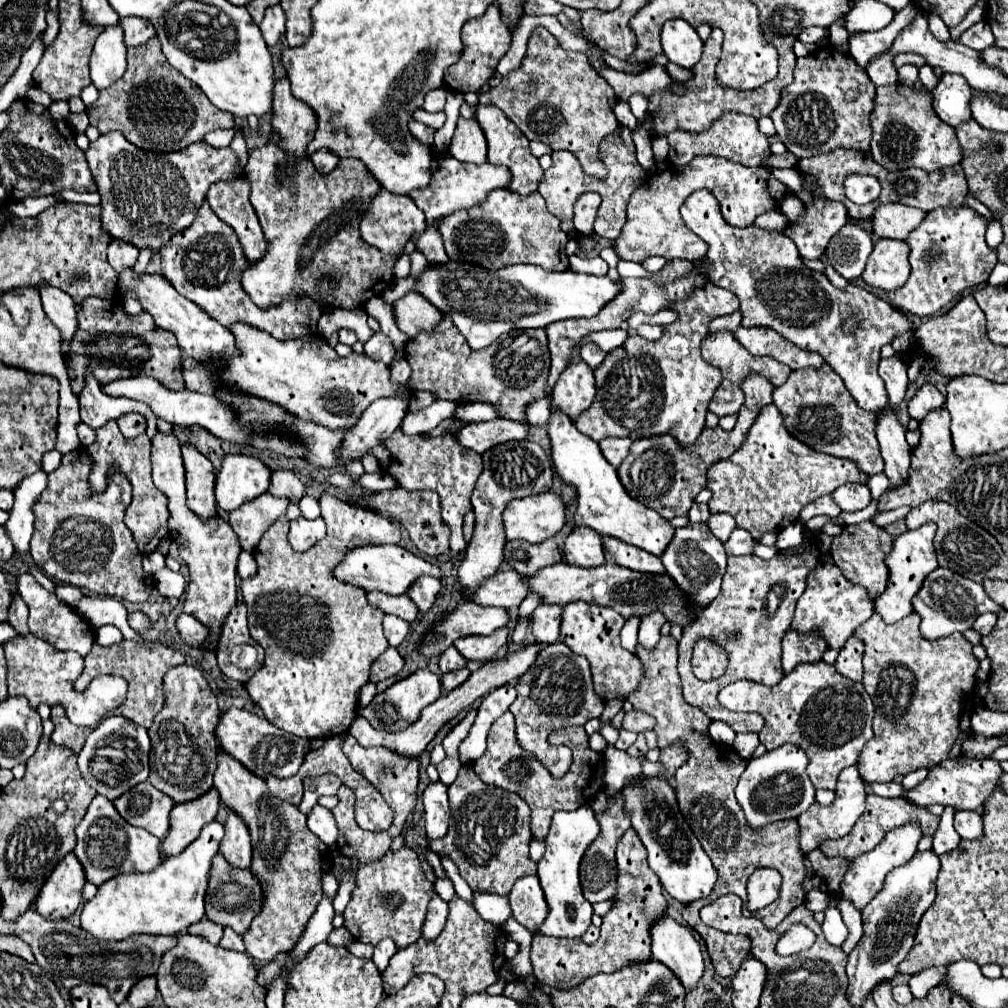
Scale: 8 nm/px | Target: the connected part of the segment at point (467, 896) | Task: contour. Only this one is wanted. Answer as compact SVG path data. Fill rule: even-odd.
M461 878L461 880L457 880L457 882L453 882L455 884L455 892L457 892L457 896L461 896L463 900L467 900L469 904L473 904L473 890L469 888L469 884Z

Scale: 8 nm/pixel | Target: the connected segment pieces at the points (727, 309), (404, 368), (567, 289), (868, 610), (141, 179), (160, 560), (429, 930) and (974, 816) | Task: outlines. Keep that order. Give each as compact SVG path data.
M711 282L699 284L685 300L669 302L669 310L679 314L679 322L663 328L663 336L655 342L641 336L629 336L619 348L611 350L593 370L597 396L575 426L579 432L599 442L605 436L629 436L631 440L671 434L679 444L693 444L705 428L705 414L715 388L721 384L719 368L707 364L701 356L701 340L709 334L709 322L739 310L733 292Z
M403 358L401 362L395 362L395 364L391 364L391 380L393 380L393 382L399 382L399 384L403 384L401 392L409 392L409 390L405 388L405 384L407 384L409 376L411 376L411 368L409 368L409 364L407 364L407 360L405 360L405 358Z
M449 262L445 266L427 266L423 276L419 280L403 278L395 280L393 286L389 286L381 298L387 304L393 304L401 296L405 296L409 290L415 290L423 294L429 302L433 302L439 312L449 314L453 324L461 330L465 340L469 342L471 348L481 350L495 342L501 334L511 332L511 330L527 330L527 328L545 328L551 322L557 320L567 320L567 318L591 318L599 314L599 310L621 292L623 280L611 280L609 276L593 276L593 274L579 274L579 272L545 272L543 268L537 266L505 266L501 270L485 270L481 266L473 264L463 264L463 262Z
M819 562L817 568L807 576L807 588L803 596L797 600L791 628L797 632L819 630L831 648L843 648L843 644L855 632L855 628L861 626L865 620L869 620L871 614L873 614L873 598L869 596L869 592L863 586L847 580L837 566Z
M121 132L99 136L85 150L85 158L97 184L97 192L101 194L101 228L111 240L125 240L139 250L151 248L153 254L157 254L173 234L193 224L213 182L235 180L241 176L231 148L213 148L205 142L195 142L179 152L157 154L135 148Z
M159 552L145 554L145 556L143 556L143 568L145 568L149 574L155 574L157 570L165 568L165 556L159 554Z
M433 896L433 900L429 902L429 912L427 912L427 918L425 918L425 924L423 924L423 934L427 940L433 940L441 934L443 926L445 926L445 920L447 920L447 914L449 914L449 908L447 908L447 902L441 900L439 896Z
M955 810L955 830L959 832L961 838L967 840L977 840L983 834L983 824L981 824L981 814L979 812L961 812Z

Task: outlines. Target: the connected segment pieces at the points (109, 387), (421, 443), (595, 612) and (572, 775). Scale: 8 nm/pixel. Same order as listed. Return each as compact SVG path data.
M135 376L135 378L119 378L113 380L109 384L103 386L103 392L107 396L125 396L137 402L145 402L153 414L165 422L171 422L173 426L203 426L205 430L209 430L213 436L221 438L221 440L229 440L229 442L237 442L237 444L245 444L251 438L251 430L241 428L235 422L235 414L231 412L229 406L219 404L213 396L209 394L201 394L201 392L191 392L191 390L169 390L165 388L161 382L149 378L149 376Z
M395 430L391 438L387 438L383 444L375 446L371 454L377 456L381 470L391 474L401 488L405 490L435 490L441 496L441 516L443 522L451 528L451 550L463 552L467 548L467 542L461 532L463 516L471 510L471 492L475 488L475 482L481 474L481 456L473 450L465 450L457 444L453 434L437 436L425 440L423 436L405 436L401 430Z
M571 602L563 608L563 622L561 622L561 640L575 652L589 660L595 692L603 702L613 698L627 698L631 692L637 690L641 682L643 668L635 654L627 652L621 646L619 632L625 624L625 618L617 614L613 608L603 608L587 602Z
M505 712L497 722L493 722L489 736L487 736L487 750L481 758L473 762L475 774L485 782L499 786L503 790L519 794L531 808L531 832L537 838L545 838L549 832L551 818L557 810L577 810L579 806L587 804L597 790L603 788L603 772L605 772L605 760L603 754L593 752L589 748L589 738L583 728L569 726L555 730L549 735L551 745L569 746L573 752L573 764L569 772L563 778L551 778L551 774L523 748L519 748L515 738L515 718L511 712Z

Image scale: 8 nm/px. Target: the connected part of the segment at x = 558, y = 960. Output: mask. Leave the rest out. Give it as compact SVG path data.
M629 828L617 844L617 870L619 888L615 894L615 906L603 916L601 936L595 944L585 944L577 938L549 938L533 936L531 942L531 964L535 968L535 978L551 988L569 990L579 986L589 976L601 972L615 972L627 964L647 962L651 958L651 936L649 928L653 920L667 910L667 902L661 894L661 884L657 874L651 872L645 860L645 846L641 844L637 832Z

